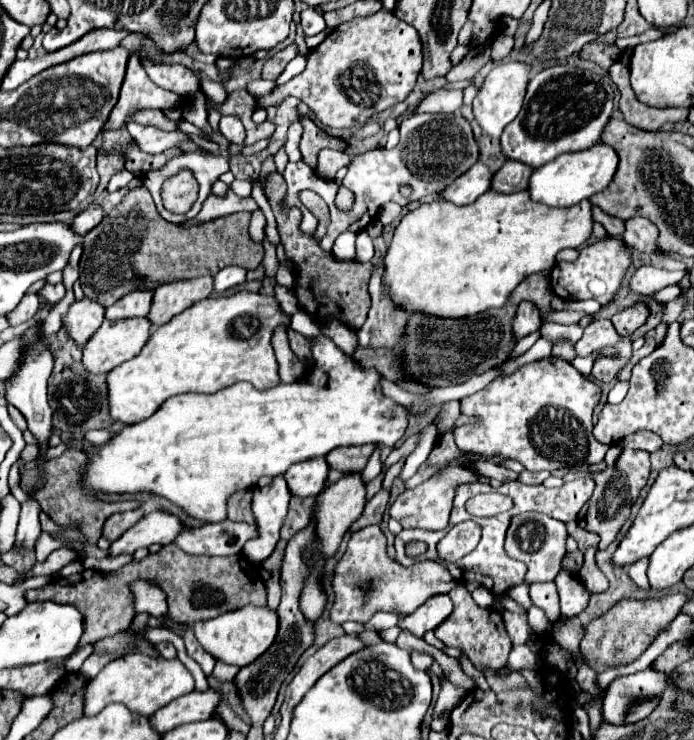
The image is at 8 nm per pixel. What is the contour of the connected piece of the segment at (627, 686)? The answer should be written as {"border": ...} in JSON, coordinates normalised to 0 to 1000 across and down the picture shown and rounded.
{"border":[[[938,903],[883,919],[875,930],[875,943],[869,943],[872,973],[878,978],[895,978],[898,968],[903,968],[903,951],[909,951],[909,946],[918,946],[921,941],[955,938],[961,927],[970,927],[967,919]]]}

